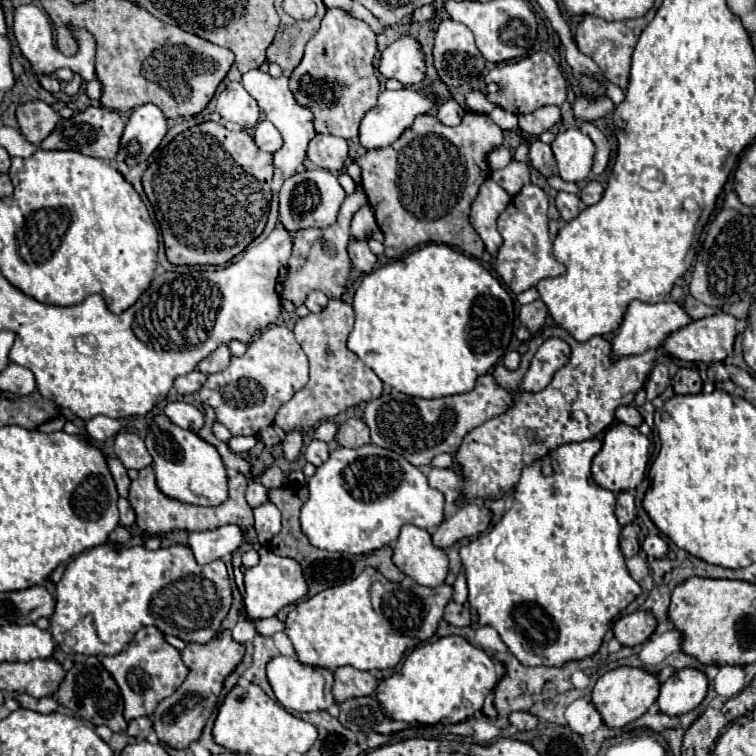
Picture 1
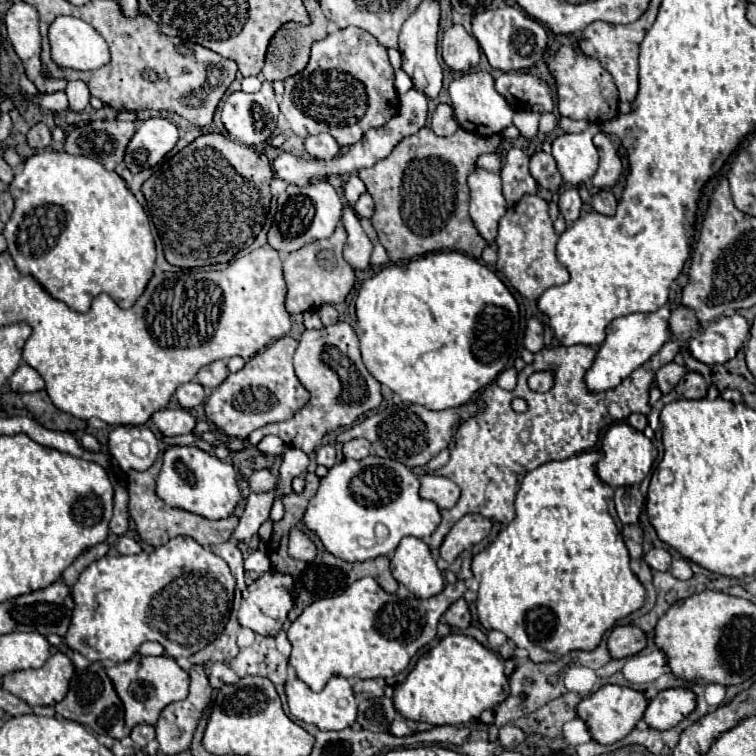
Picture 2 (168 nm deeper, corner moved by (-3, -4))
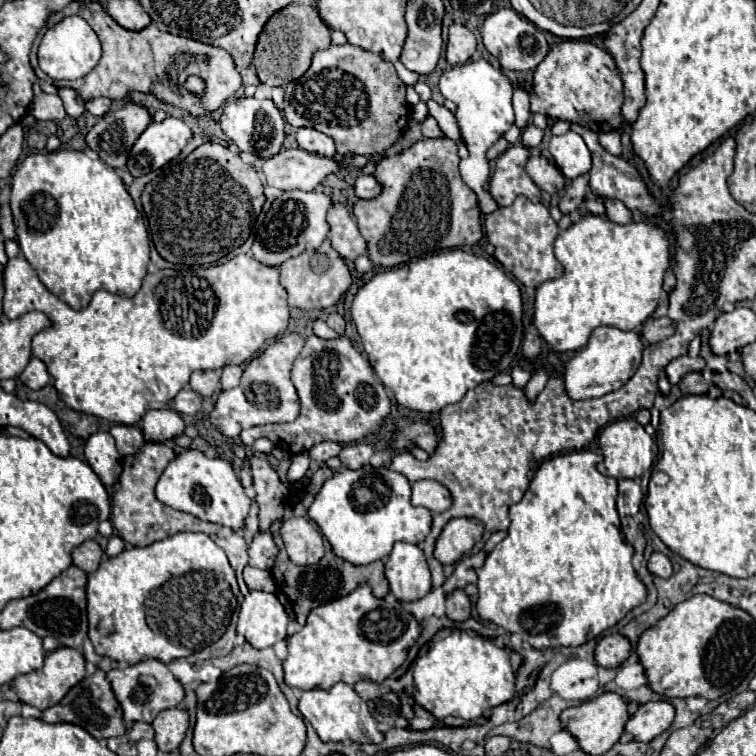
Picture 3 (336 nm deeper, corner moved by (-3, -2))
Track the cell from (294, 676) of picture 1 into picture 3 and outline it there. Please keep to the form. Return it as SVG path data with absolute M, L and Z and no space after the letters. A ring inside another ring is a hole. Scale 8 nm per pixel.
M338 682L328 690L316 688L302 692L298 710L312 724L312 728L324 742L380 742L384 738L382 732L378 732L376 722L368 712L366 700L362 700L354 692L354 688L344 682Z

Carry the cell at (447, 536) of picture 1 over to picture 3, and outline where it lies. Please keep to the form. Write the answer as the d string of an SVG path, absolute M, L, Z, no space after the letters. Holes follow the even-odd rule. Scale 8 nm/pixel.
M452 518L436 540L434 556L442 564L458 562L482 538L484 524L474 518Z

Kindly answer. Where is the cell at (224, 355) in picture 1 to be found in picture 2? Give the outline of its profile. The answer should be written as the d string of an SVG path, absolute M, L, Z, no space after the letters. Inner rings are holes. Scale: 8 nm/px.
M222 360L222 362L212 362L210 366L204 366L196 374L196 380L204 388L216 388L226 380L226 376L228 376L228 368L226 368L226 362Z

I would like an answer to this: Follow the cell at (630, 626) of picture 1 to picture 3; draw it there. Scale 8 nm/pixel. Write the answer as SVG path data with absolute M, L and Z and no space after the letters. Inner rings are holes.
M608 634L596 646L596 662L606 668L618 668L632 652L630 640L622 634Z

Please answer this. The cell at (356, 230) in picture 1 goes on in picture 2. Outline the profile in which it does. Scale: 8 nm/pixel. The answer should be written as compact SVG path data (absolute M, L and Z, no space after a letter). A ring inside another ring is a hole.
M364 192L364 194L358 198L358 202L356 202L356 212L358 212L360 216L364 216L364 218L370 218L370 214L374 212L374 200L372 200L372 196L370 196L368 192Z

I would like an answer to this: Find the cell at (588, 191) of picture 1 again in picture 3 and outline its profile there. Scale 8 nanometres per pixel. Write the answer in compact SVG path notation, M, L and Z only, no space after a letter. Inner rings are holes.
M606 198L604 200L604 206L606 206L606 216L616 222L616 224L628 224L632 220L632 214L630 210L620 202L620 200L614 200L614 198Z

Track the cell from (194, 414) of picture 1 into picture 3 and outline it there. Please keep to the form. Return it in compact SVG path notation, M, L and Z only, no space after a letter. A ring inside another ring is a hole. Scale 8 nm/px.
M170 408L148 410L142 422L144 422L142 432L148 442L166 442L176 436L182 436L186 430L182 416Z

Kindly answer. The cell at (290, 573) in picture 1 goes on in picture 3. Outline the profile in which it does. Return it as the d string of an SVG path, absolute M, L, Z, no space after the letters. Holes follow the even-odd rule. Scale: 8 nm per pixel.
M252 590L238 614L238 634L242 634L254 648L268 648L286 638L288 614L272 592Z

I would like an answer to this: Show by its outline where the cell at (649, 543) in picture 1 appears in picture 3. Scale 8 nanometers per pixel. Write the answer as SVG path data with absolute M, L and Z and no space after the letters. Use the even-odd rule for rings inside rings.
M654 552L648 560L648 570L654 574L654 576L660 576L660 578L668 578L672 574L672 564L670 560L660 554L660 552Z

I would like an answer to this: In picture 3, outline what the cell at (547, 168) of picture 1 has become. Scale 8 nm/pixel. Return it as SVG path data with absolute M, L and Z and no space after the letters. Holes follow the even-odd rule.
M530 156L528 164L526 164L526 172L540 190L556 194L564 188L564 176L556 168L556 164L552 164L544 156Z

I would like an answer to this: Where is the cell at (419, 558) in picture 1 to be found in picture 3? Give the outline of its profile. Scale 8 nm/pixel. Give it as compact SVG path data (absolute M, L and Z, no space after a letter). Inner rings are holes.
M396 542L386 562L386 578L400 602L420 600L432 590L430 570L424 552L416 544Z

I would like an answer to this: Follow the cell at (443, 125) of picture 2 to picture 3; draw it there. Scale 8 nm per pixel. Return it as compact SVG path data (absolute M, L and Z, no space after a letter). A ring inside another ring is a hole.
M426 116L426 120L422 122L422 134L426 138L442 138L444 136L444 132L440 130L440 126L438 126L434 116Z

